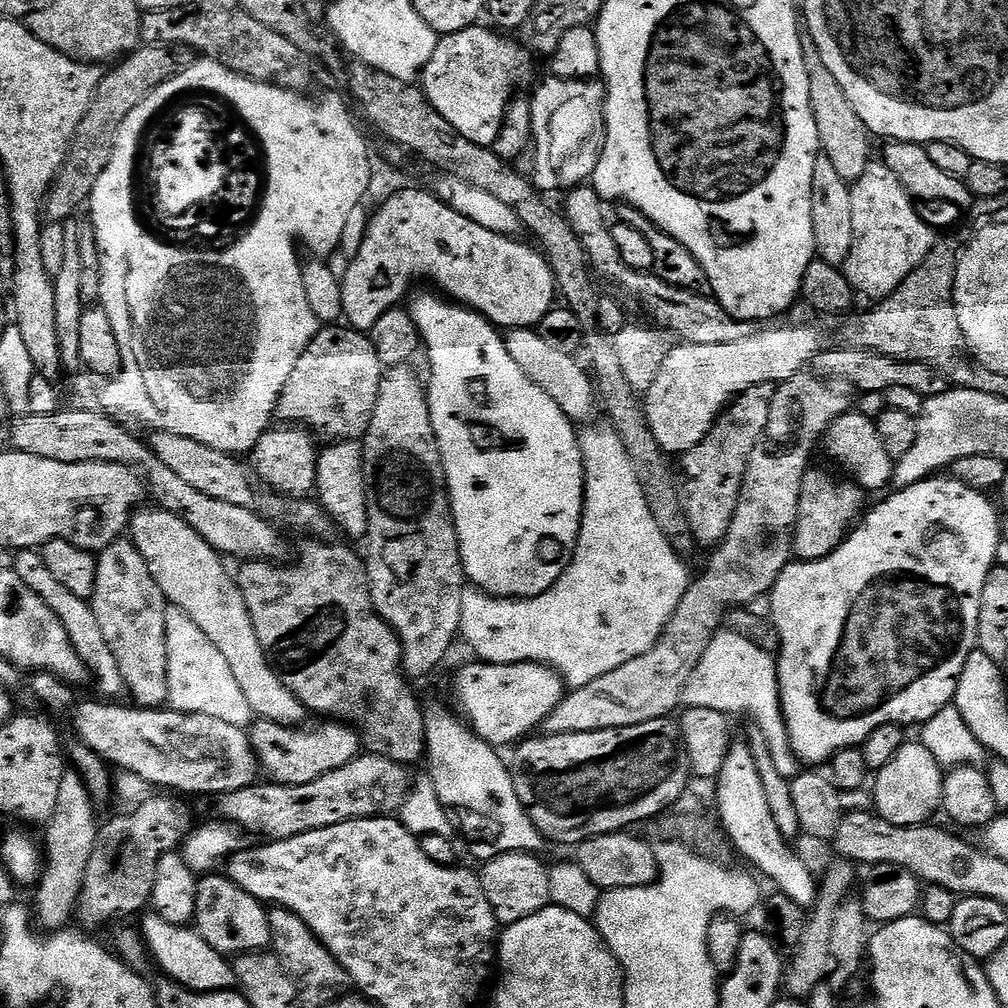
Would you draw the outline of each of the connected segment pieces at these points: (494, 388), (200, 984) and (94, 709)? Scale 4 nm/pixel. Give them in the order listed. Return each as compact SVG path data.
M413 295L410 311L426 352L428 348L426 391L430 422L434 426L436 445L440 447L440 462L444 466L444 482L448 485L448 500L452 504L452 520L456 523L464 575L467 583L473 589L487 592L489 596L529 600L532 596L540 596L556 585L558 578L572 560L578 542L582 510L584 509L584 463L582 462L578 428L566 414L562 414L558 402L554 402L554 398L550 398L550 394L546 394L546 390L542 390L534 382L530 382L530 378L526 378L526 374L522 374L521 368L514 363L514 358L510 358L510 352L504 345L503 335L495 324L492 324L480 313L473 312L471 308L449 302L443 295L435 295Z
M148 914L141 924L138 924L138 931L144 938L144 946L147 955L161 968L163 975L188 988L191 992L223 992L237 987L236 969L233 961L224 956L210 942L201 938L195 927L171 924L166 918L155 914Z
M84 700L71 709L72 728L76 731L75 739L94 750L109 765L130 772L142 778L150 786L167 790L172 794L189 792L192 796L214 796L221 798L228 792L242 790L257 783L258 763L256 752L249 740L249 733L238 726L230 726L230 722L222 722L222 718L210 718L210 714L190 714L177 712L171 707L142 708L120 704L124 702L101 702Z

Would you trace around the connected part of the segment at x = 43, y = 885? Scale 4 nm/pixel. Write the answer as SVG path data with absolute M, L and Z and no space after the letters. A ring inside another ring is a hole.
M65 770L58 786L58 803L54 805L54 814L47 822L48 833L45 834L44 840L42 839L42 852L46 863L34 888L34 920L37 925L40 923L45 928L45 933L59 932L71 925L68 923L73 923L76 903L82 890L82 878L86 878L86 865L90 863L90 854L94 851L98 831L96 808L97 801L93 800L84 779L74 770Z

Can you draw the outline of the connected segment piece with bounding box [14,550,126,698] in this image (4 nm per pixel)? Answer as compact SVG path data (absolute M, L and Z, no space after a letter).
M20 550L15 553L15 556L14 567L18 578L22 578L22 582L26 582L26 586L30 586L30 590L34 590L34 594L38 594L38 598L42 598L42 602L46 602L46 606L50 606L54 614L58 614L58 622L66 626L66 634L70 634L70 642L74 650L78 650L82 662L88 667L91 679L93 681L96 679L101 692L99 695L104 698L123 697L126 689L122 670L118 670L118 662L114 662L114 654L110 654L110 646L106 646L106 638L98 627L98 618L94 618L91 603L70 594L70 590L66 590L66 586L58 582L58 578L54 578L54 574L46 570L46 562L39 551Z

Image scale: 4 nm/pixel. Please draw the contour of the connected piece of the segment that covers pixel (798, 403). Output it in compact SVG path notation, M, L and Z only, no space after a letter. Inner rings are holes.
M808 370L776 385L776 393L770 402L770 418L766 422L766 430L762 430L748 459L748 469L744 475L734 518L730 522L730 530L723 540L711 549L712 557L708 560L708 569L697 580L695 577L689 583L686 594L682 594L682 602L678 602L678 610L674 610L670 622L666 622L664 633L660 635L655 646L638 658L630 658L630 662L618 666L618 670L610 670L610 674L602 674L594 678L594 682L586 682L586 686L571 689L564 700L558 702L558 706L554 706L552 713L544 719L542 728L547 735L586 734L594 730L642 726L642 722L671 717L681 707L686 686L692 681L694 670L698 662L702 662L710 642L716 637L716 633L721 631L726 613L731 609L747 606L754 598L769 595L782 570L793 559L792 529L796 527L798 498L804 475L810 470L808 459L811 458L812 451L818 448L830 425L853 407L853 397L850 398L847 394L849 395L843 387Z

